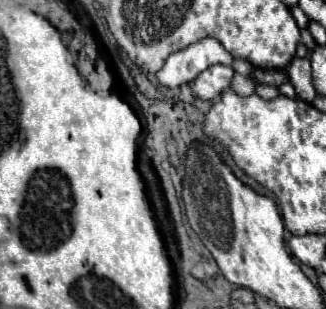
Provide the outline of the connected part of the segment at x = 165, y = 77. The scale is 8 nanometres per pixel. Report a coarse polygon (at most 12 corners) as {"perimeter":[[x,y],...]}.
{"perimeter":[[213,37],[173,53],[157,81],[165,87],[191,83],[211,65],[233,57]]}

